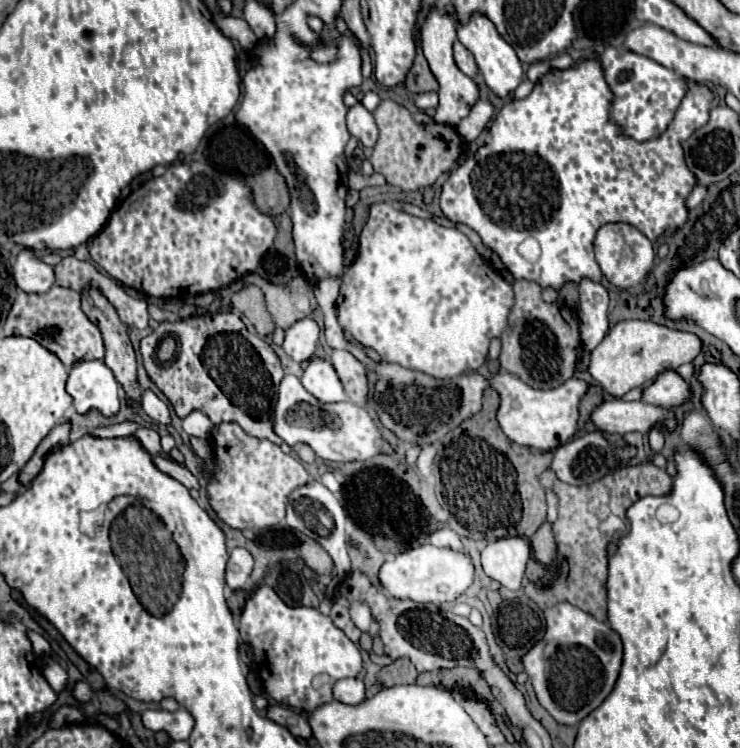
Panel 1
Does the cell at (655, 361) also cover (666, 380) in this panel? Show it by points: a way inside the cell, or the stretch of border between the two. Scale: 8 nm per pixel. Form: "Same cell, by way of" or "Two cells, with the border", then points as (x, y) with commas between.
Two cells, with the border (643, 386), (652, 381), (657, 373), (676, 369)

